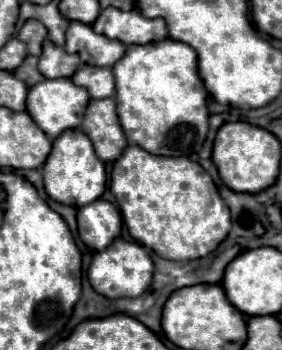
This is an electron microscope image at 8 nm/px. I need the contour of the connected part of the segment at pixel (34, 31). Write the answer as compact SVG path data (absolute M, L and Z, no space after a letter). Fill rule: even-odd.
M28 20L28 22L20 28L18 38L26 44L28 54L40 56L40 52L42 52L42 42L44 42L44 38L46 38L46 26L40 24L38 20Z

